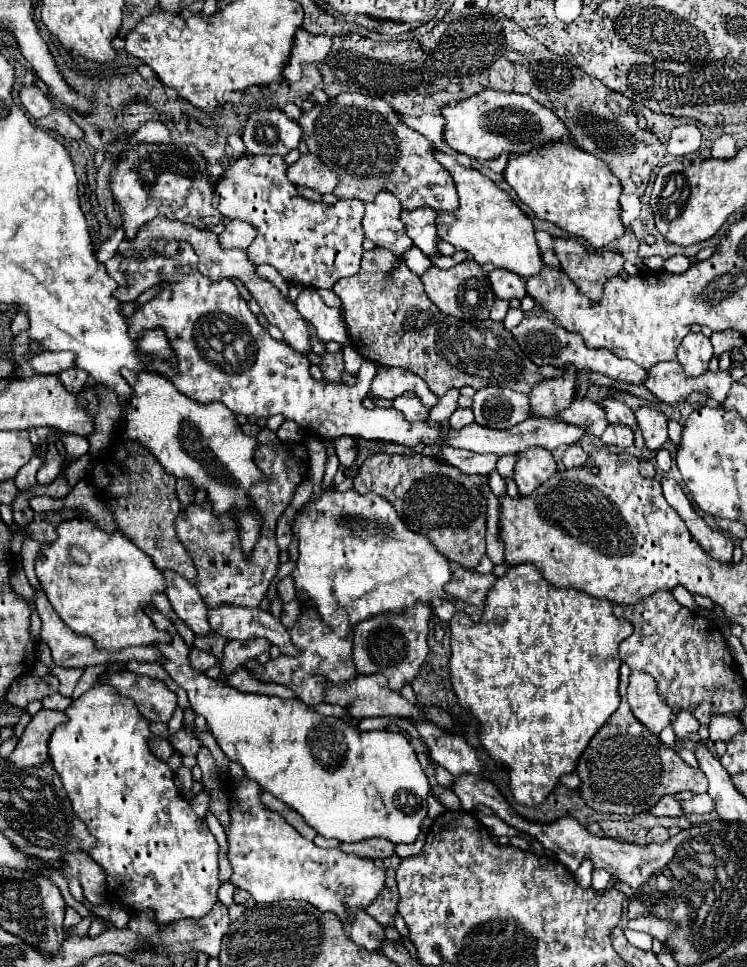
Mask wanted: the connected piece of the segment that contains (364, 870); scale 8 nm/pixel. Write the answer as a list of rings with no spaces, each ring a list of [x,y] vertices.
[[[230,762],[230,774],[232,774],[232,782],[230,782],[230,816],[232,822],[226,830],[228,834],[228,860],[232,864],[232,878],[230,882],[242,890],[248,890],[252,894],[252,898],[256,902],[278,902],[278,900],[306,900],[310,904],[314,904],[316,908],[320,908],[322,912],[330,910],[334,912],[342,922],[346,922],[346,912],[344,906],[350,906],[352,910],[356,908],[366,908],[382,890],[382,882],[384,882],[384,868],[374,862],[374,860],[366,860],[354,854],[344,854],[338,852],[338,848],[318,848],[314,842],[306,840],[304,836],[300,836],[280,814],[270,812],[262,806],[260,802],[260,786],[250,782],[244,774],[244,770],[236,764]]]

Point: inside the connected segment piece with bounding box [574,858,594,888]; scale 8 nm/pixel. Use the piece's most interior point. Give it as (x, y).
(584, 873)

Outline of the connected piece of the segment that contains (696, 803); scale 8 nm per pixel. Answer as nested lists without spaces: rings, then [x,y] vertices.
[[[698,794],[698,796],[690,798],[690,800],[678,800],[678,802],[680,802],[684,814],[692,814],[692,812],[704,814],[704,812],[712,812],[714,810],[714,802],[710,800],[708,794]]]

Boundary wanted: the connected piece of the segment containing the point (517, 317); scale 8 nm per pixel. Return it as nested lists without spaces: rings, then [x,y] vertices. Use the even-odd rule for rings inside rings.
[[[510,308],[508,310],[508,314],[506,314],[506,318],[504,318],[504,326],[508,328],[508,330],[512,330],[512,328],[516,328],[520,322],[522,322],[522,318],[524,318],[524,312],[518,308]]]

